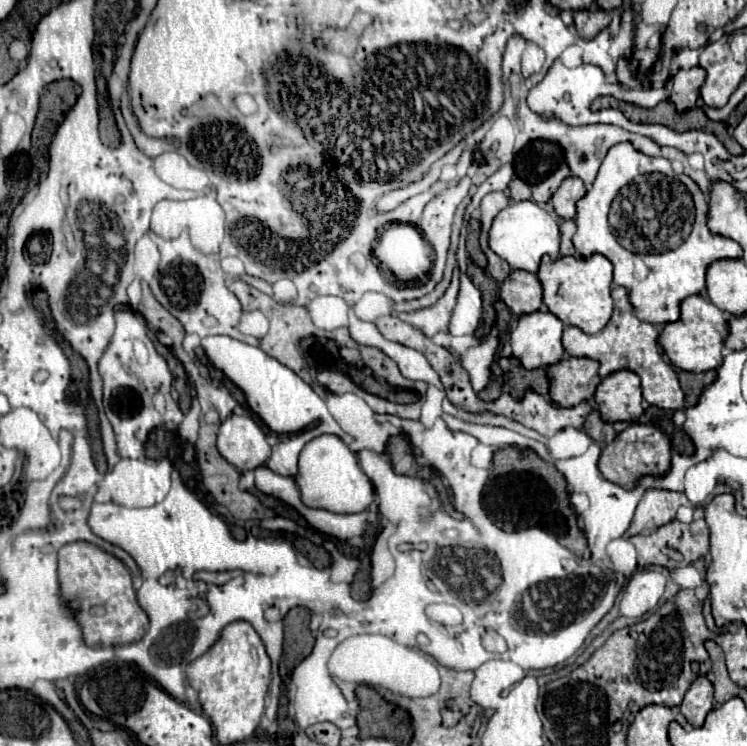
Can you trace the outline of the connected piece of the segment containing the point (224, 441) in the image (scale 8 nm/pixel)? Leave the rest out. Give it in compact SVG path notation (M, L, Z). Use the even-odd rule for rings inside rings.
M230 415L220 425L218 451L238 471L256 469L270 457L266 433L250 415Z

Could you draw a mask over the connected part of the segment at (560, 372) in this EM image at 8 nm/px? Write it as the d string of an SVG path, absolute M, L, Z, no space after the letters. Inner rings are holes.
M566 357L564 361L550 365L550 399L560 407L576 407L582 401L592 399L600 383L598 367L598 361L586 357Z

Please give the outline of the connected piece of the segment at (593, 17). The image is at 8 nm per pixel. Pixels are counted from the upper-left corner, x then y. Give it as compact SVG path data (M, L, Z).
M602 9L598 11L578 11L574 15L574 25L576 25L576 31L582 39L592 39L596 37L602 29L606 29L610 25L610 15L604 13Z

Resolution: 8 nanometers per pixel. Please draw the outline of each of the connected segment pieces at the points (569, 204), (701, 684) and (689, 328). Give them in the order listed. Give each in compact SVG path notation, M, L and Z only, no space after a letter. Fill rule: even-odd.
M578 177L564 179L552 197L556 215L560 219L574 219L576 217L576 201L582 199L584 195L586 195L586 187Z
M698 677L688 689L688 693L680 705L680 713L686 717L686 721L692 727L700 727L700 725L704 725L706 715L712 709L714 709L712 683L706 677Z
M696 295L696 297L688 297L682 303L680 321L664 325L664 331L660 335L660 345L664 347L664 353L668 355L670 363L676 369L704 373L710 369L718 369L722 365L722 359L724 359L722 349L728 333L730 331L728 331L728 321L724 319L724 311L712 305L706 297Z

